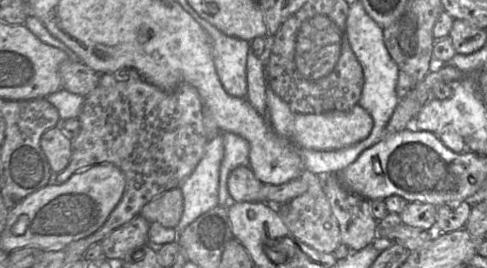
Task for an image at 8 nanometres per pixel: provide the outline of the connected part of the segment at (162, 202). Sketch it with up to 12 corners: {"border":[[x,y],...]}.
{"border":[[180,187],[148,202],[140,215],[175,228],[184,208]]}

